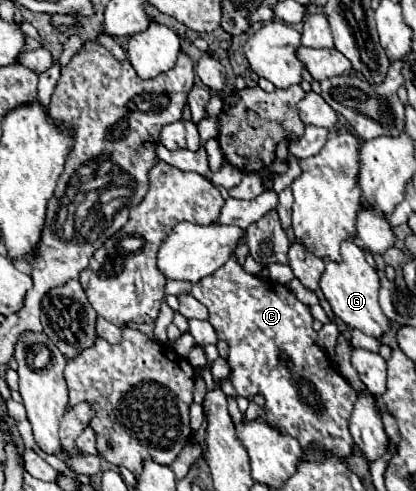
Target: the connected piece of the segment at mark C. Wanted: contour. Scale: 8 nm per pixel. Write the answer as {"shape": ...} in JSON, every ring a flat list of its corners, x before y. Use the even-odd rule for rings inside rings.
{"shape":[[235,256,229,258,229,262,225,262,219,270,193,284,191,294,207,306,209,324,215,328,219,340,225,340,229,344,231,352,227,360,231,364,231,384,235,386,237,394,245,398,263,394,267,424,281,434,297,438,307,460,321,460,321,454,313,450,315,444,327,456,337,456,341,462,345,462,355,448,355,442,349,434,349,418,357,400,357,390,351,388,345,376,335,368,333,360,319,348,317,332,311,326,309,308,301,304,285,286,269,282,267,288,263,280,247,274,235,260]]}

